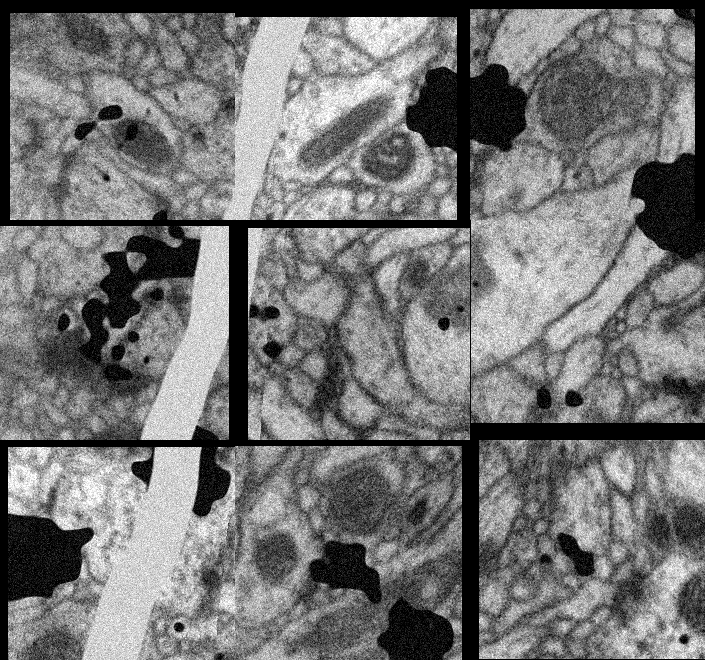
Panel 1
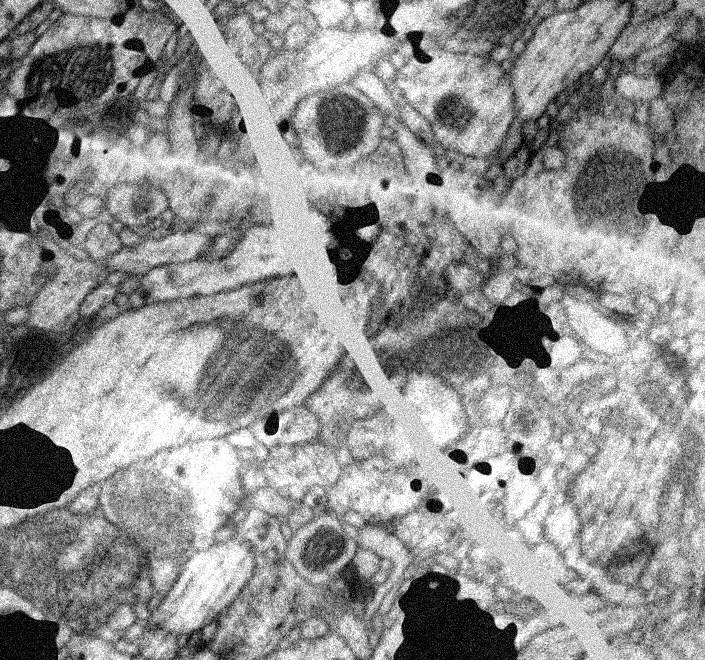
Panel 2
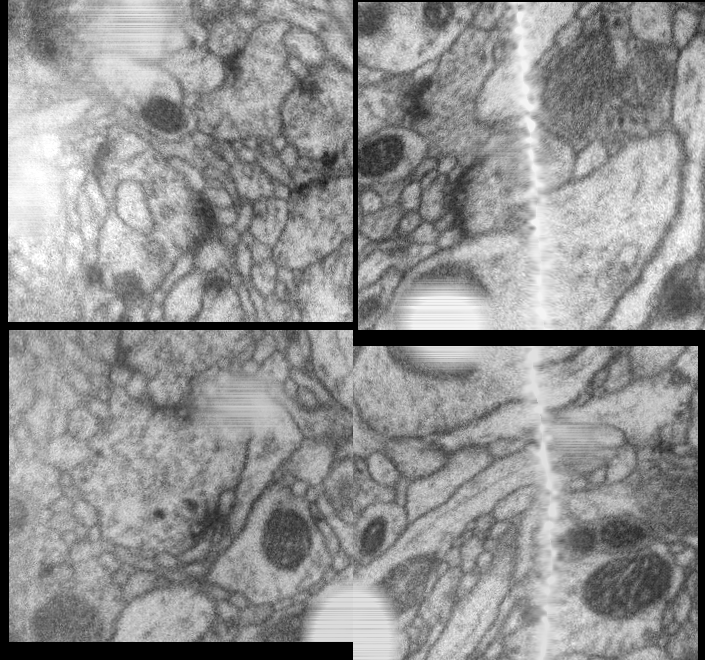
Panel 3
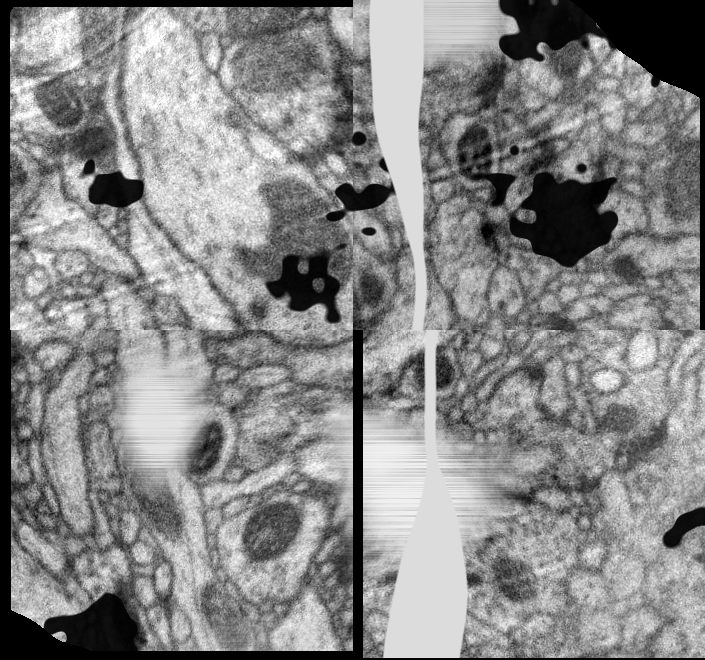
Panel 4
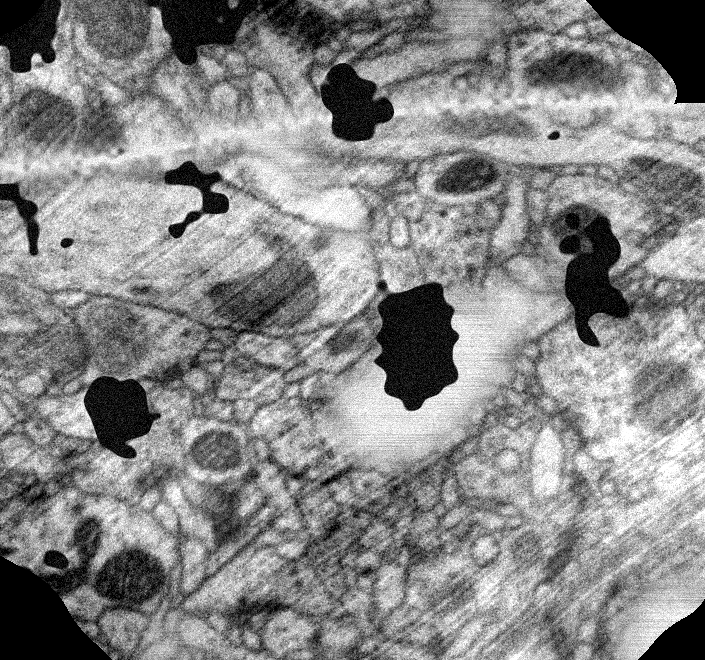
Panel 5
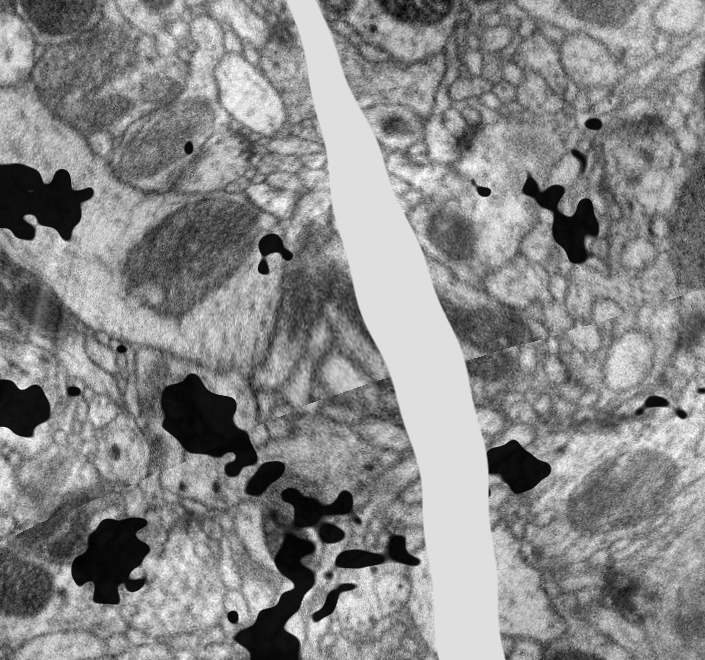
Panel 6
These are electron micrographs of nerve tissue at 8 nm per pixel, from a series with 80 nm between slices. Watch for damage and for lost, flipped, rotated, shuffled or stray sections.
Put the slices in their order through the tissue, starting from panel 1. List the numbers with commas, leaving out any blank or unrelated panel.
1, 3, 4, 5, 2, 6

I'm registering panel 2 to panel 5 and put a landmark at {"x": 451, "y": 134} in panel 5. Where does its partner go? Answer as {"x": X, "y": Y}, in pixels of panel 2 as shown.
{"x": 286, "y": 92}

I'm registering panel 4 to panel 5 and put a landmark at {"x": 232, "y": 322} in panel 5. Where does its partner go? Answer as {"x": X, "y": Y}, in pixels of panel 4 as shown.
{"x": 319, "y": 190}

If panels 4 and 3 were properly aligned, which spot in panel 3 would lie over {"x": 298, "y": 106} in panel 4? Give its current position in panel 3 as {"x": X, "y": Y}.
{"x": 490, "y": 193}

